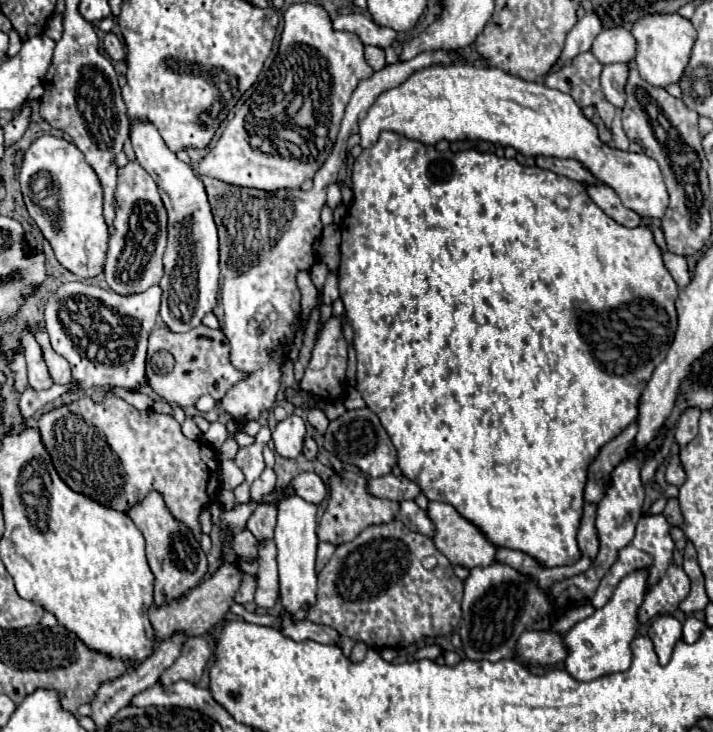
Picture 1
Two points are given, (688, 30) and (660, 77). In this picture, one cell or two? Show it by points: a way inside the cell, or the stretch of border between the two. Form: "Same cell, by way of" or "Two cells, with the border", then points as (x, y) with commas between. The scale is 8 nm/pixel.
Same cell, by way of (678, 32)

